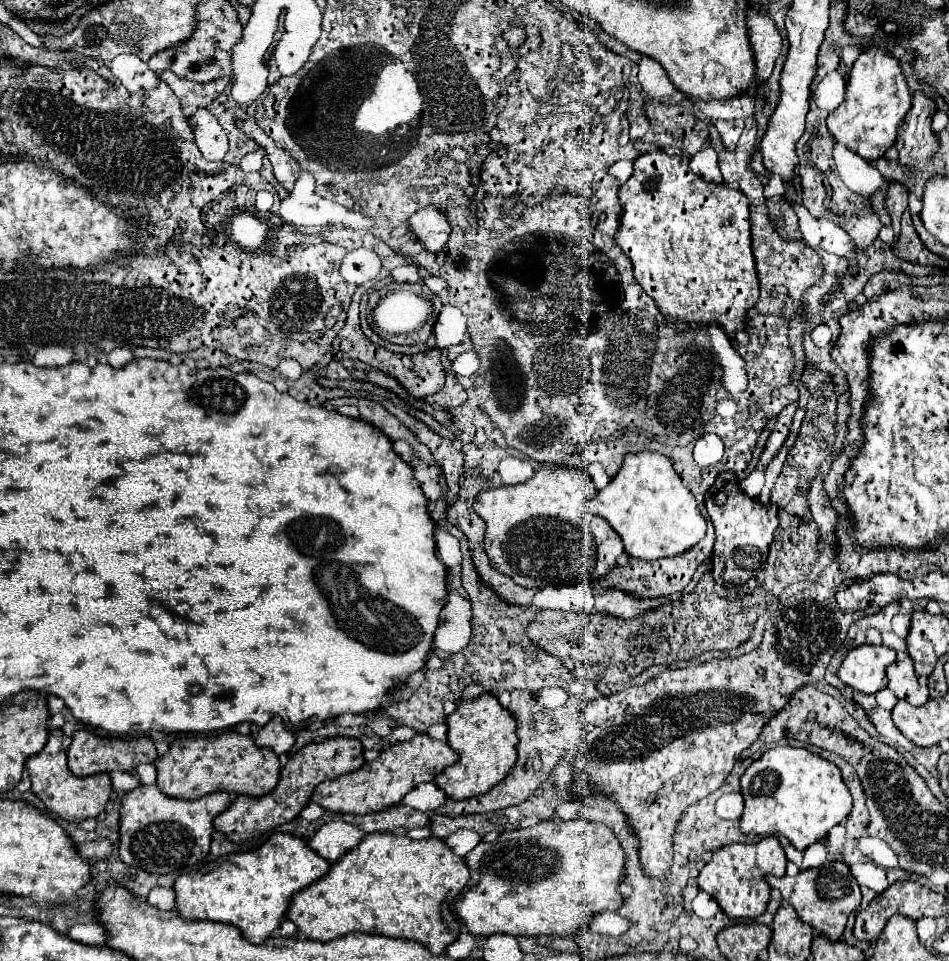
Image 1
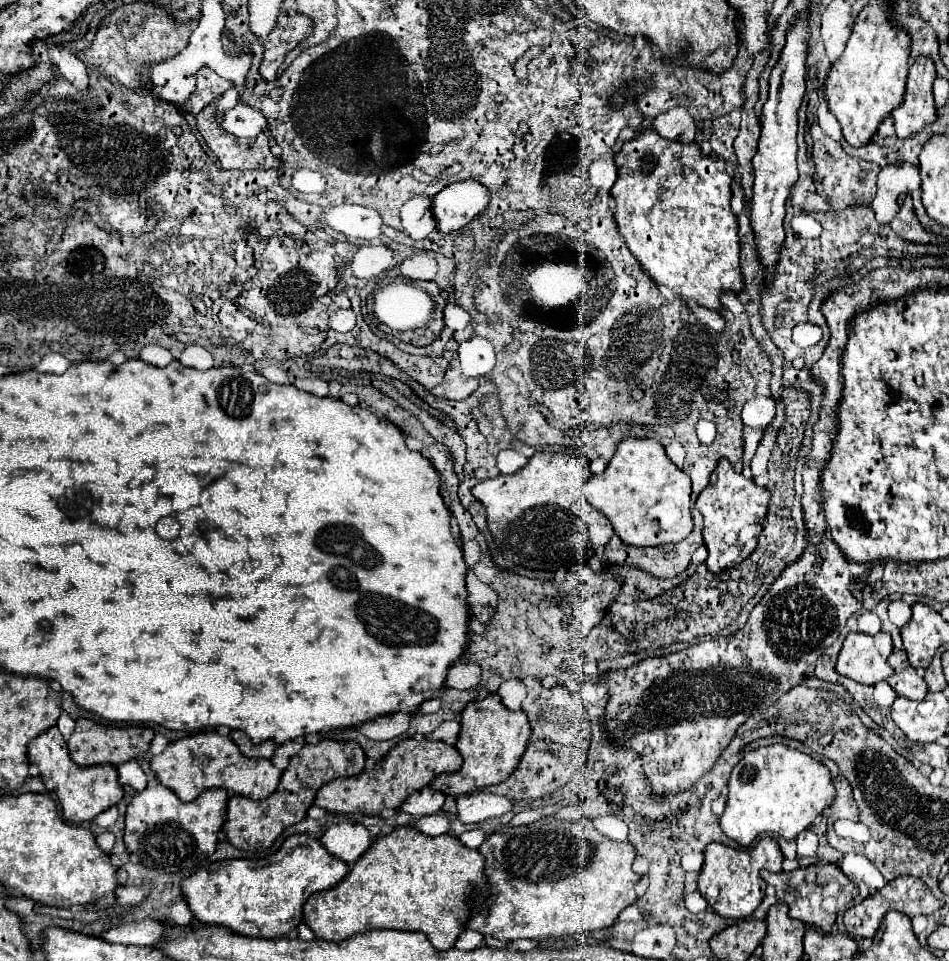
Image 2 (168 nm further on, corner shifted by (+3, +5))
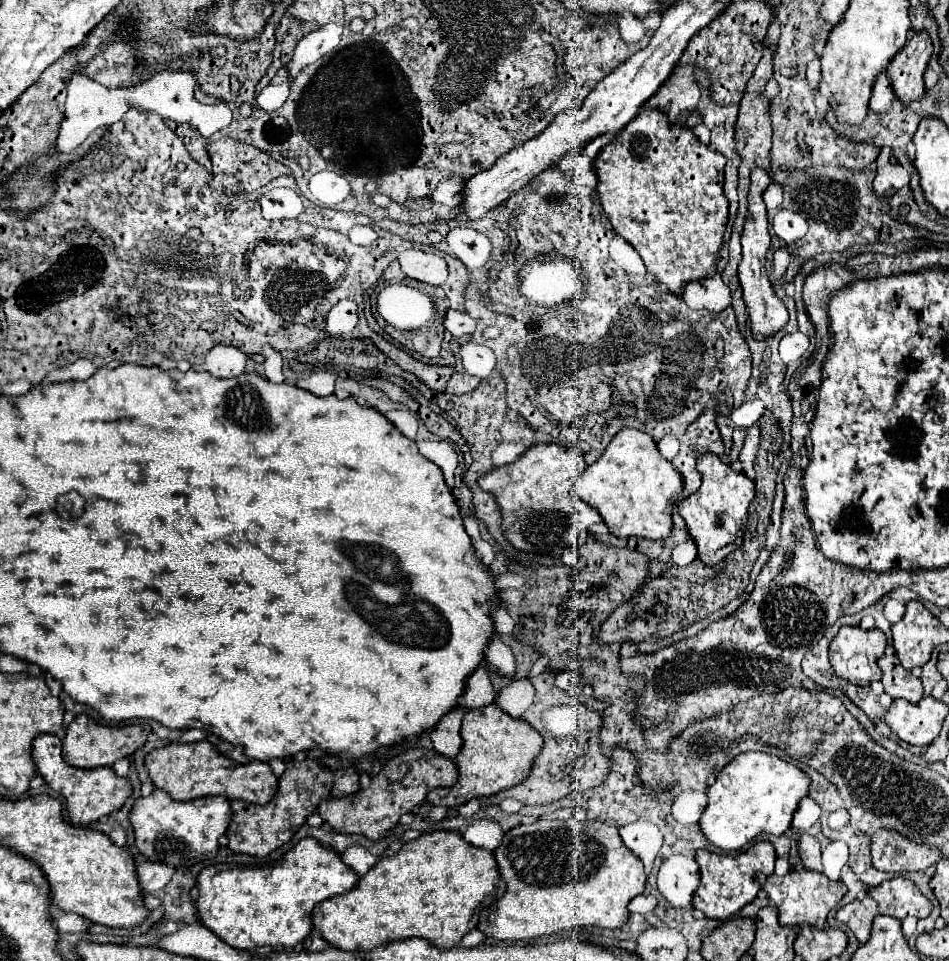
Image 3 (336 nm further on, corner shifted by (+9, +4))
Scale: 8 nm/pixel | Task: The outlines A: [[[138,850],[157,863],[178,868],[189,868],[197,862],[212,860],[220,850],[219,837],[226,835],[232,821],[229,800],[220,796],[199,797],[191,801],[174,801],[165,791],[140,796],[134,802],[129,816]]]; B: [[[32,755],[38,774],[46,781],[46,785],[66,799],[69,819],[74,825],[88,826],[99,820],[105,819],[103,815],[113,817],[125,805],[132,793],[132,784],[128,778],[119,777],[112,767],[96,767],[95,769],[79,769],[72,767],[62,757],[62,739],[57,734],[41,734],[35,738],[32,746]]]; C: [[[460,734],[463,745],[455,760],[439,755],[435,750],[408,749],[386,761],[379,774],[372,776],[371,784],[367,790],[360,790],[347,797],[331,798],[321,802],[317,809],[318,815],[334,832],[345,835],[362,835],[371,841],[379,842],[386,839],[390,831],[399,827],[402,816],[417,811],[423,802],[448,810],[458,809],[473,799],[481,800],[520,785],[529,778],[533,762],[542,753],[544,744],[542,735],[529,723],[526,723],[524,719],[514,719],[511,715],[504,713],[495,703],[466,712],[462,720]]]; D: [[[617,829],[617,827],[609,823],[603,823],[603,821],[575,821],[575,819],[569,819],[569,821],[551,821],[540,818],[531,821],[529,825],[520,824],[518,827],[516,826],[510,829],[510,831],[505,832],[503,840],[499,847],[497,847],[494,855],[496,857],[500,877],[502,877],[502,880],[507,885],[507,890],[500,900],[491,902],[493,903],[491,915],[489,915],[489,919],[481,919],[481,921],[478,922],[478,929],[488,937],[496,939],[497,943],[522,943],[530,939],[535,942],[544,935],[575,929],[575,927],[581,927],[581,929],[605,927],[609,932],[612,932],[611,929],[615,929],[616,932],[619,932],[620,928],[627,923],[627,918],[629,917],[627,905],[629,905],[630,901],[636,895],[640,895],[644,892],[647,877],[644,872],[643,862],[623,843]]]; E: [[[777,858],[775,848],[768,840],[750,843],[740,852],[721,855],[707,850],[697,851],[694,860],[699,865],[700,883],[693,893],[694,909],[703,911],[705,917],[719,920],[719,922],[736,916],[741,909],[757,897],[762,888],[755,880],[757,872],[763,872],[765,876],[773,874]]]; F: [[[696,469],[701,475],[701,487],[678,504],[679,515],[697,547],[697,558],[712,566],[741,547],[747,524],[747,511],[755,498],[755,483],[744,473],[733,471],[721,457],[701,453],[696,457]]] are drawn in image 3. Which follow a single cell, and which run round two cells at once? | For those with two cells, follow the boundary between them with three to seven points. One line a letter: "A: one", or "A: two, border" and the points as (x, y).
A: one
B: one
C: two, border (455, 760), (458, 771), (455, 783), (434, 788), (425, 797), (426, 801)
D: one
E: one
F: one

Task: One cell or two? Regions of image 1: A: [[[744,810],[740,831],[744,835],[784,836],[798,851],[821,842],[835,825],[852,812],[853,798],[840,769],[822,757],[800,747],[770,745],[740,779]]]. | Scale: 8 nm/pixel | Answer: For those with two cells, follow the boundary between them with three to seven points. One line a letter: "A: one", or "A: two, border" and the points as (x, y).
A: one

